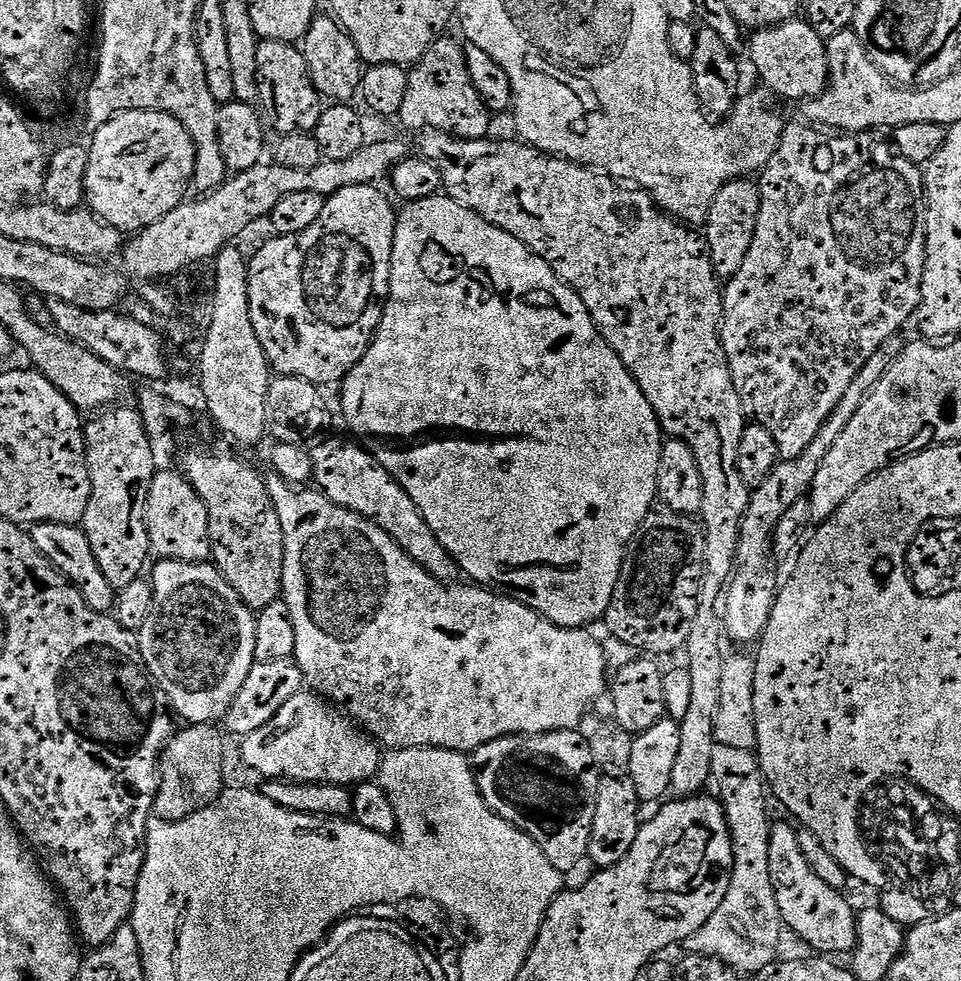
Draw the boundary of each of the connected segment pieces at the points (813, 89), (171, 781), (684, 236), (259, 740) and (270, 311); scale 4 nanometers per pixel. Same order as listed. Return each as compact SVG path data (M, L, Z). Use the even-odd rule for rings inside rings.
M793 18L784 20L775 28L762 28L751 33L752 41L748 44L748 56L760 75L760 80L769 93L781 96L784 100L800 100L807 102L824 92L828 84L828 45L810 26L807 19Z
M188 724L184 729L173 731L172 737L160 751L158 779L160 785L154 798L152 816L157 820L178 822L182 818L190 818L190 814L198 814L198 810L206 810L216 801L226 787L224 781L224 740L221 729L216 724Z
M421 131L419 155L428 160L437 168L440 175L440 183L443 191L451 200L457 200L462 206L466 206L472 212L477 212L486 222L506 230L518 242L522 242L538 258L542 258L554 270L554 274L562 281L571 286L582 298L586 310L590 314L592 321L596 323L597 330L602 334L602 338L612 347L614 354L626 366L626 370L634 378L636 385L646 394L646 402L654 410L658 418L663 435L673 440L681 440L690 448L698 464L698 470L702 476L702 506L698 516L702 521L702 531L704 534L704 573L700 579L700 605L694 614L694 622L690 626L690 638L686 645L688 652L688 661L686 667L690 674L691 697L690 706L686 713L686 718L680 721L682 730L682 743L678 745L678 756L674 758L674 770L670 773L670 792L673 797L683 798L694 796L705 791L711 781L710 772L710 750L714 749L716 740L714 736L714 716L719 706L719 690L721 687L722 674L724 673L724 662L726 651L720 645L720 636L722 640L722 616L718 611L717 604L721 599L722 593L727 585L728 579L732 576L736 566L736 546L740 541L740 523L748 509L748 497L750 489L744 485L742 478L738 474L738 442L742 438L742 430L746 423L744 407L738 398L738 390L734 390L734 378L728 369L728 359L724 353L724 347L720 341L720 321L724 315L724 297L722 295L722 284L718 279L712 263L708 261L707 255L698 253L692 249L692 244L688 241L689 229L681 221L671 217L664 212L657 204L652 201L648 192L637 190L632 186L625 186L617 182L608 175L607 172L601 172L595 168L585 168L583 164L575 164L572 160L563 160L561 156L551 156L548 152L543 152L532 147L531 144L525 144L519 139L512 140L492 140L485 138L482 140L462 140L458 136L451 136L449 132L429 132Z
M302 690L266 726L243 737L240 756L261 778L355 786L380 771L382 748L322 696Z
M363 184L362 186L346 186L342 190L338 190L333 196L325 199L322 214L318 214L318 220L314 222L314 226L302 230L302 234L298 236L276 236L275 239L266 242L247 261L250 318L253 320L254 331L262 344L262 350L265 351L265 356L268 363L271 364L273 373L308 379L310 383L317 386L325 386L324 384L339 385L372 344L372 337L380 329L380 319L388 298L392 247L394 246L396 217L398 215L397 209L395 207L392 209L391 202L378 189L379 187L371 184Z

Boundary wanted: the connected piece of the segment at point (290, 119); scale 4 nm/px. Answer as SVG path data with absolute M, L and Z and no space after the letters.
M287 40L259 41L257 86L260 95L258 104L271 131L273 128L281 137L295 132L314 132L322 111L322 97L312 84L303 51L295 43Z

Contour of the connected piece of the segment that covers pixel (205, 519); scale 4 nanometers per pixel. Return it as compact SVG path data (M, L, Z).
M160 470L150 482L150 494L146 502L146 530L153 557L195 564L212 560L210 518L206 514L206 502L198 498L194 486L184 477L183 471Z

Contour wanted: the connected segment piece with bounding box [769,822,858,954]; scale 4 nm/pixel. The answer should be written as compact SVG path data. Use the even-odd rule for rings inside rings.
M773 823L769 830L769 870L783 927L809 945L816 954L851 953L856 945L857 909L848 905L843 891L822 882L799 849L797 829L791 823ZM792 827L792 828L791 828Z

